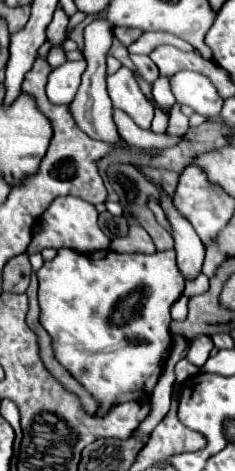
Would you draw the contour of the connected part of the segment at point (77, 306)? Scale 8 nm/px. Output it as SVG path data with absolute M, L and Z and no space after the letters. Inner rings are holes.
M60 248L56 258L38 270L40 322L54 340L58 362L100 402L98 416L122 402L148 402L172 348L170 308L184 292L184 278L176 266L174 250L154 254L118 254L100 250L82 254Z

